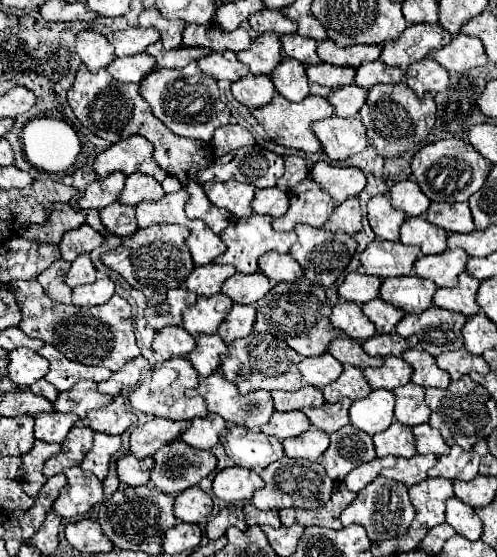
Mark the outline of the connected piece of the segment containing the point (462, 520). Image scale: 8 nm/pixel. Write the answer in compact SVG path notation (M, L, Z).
M451 497L447 501L447 523L453 525L453 529L459 535L463 535L471 541L477 541L481 537L481 521L479 521L475 509L471 509L463 501L459 501L459 497Z

